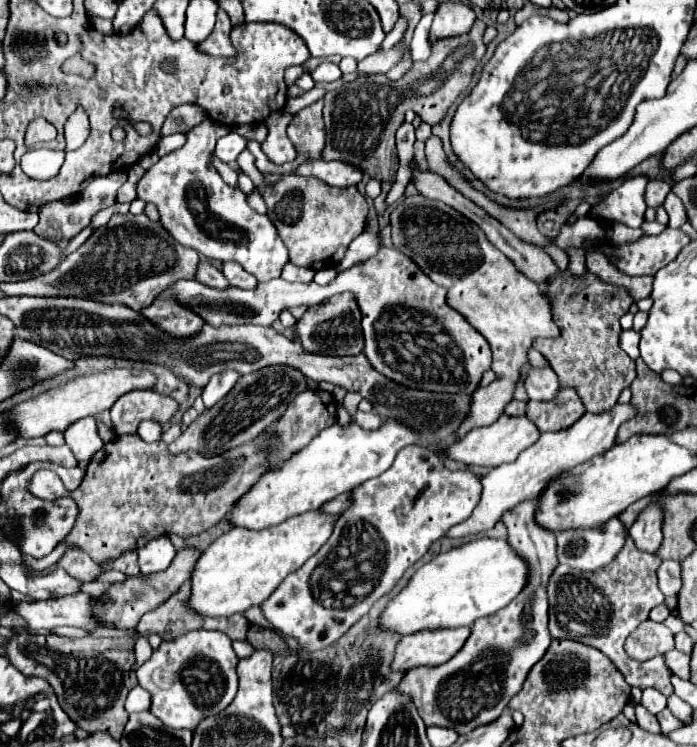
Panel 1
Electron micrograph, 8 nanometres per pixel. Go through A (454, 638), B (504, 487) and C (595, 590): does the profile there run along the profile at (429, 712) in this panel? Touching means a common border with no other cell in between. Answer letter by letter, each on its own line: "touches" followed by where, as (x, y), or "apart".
A: touches (444, 661)
B: touches (515, 506)
C: touches (548, 602)

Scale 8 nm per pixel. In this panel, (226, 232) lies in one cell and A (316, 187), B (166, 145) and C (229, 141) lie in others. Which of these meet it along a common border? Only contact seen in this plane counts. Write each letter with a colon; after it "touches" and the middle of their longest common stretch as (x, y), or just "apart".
A: touches (279, 235)
B: touches (177, 148)
C: touches (217, 140)

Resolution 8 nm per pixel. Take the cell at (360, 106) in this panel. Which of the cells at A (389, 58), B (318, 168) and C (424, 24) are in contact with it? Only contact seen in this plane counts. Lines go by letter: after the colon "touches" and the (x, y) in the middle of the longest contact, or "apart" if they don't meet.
A: touches (372, 73)
B: touches (347, 161)
C: touches (424, 59)

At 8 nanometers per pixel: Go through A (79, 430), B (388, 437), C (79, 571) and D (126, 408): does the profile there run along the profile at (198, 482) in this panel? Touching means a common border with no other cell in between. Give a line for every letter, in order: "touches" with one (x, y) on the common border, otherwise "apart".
A: touches (97, 451)
B: touches (276, 466)
C: touches (89, 557)
D: touches (125, 434)

